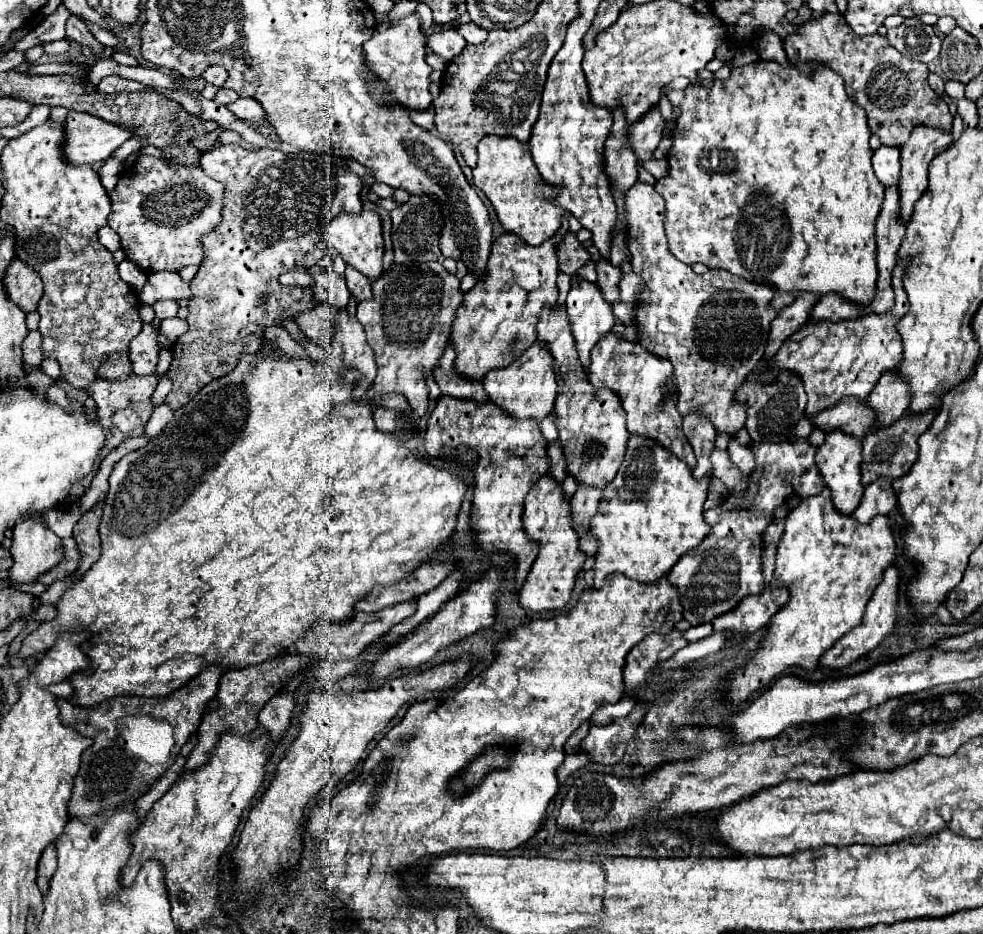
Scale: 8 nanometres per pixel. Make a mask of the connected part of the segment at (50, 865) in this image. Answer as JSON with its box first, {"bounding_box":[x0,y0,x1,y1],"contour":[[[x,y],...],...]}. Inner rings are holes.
{"bounding_box":[38,846,56,894],"contour":[[[48,846],[38,862],[38,888],[42,890],[42,894],[46,894],[46,886],[54,874],[54,866],[56,866],[56,850],[54,846]]]}

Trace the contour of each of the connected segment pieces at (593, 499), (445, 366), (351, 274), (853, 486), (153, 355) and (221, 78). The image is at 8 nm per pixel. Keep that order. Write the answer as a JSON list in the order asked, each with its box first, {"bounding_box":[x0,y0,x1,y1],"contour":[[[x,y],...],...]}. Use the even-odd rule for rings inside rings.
[{"bounding_box":[574,484,602,536],"contour":[[[580,484],[576,494],[574,494],[574,518],[578,518],[578,534],[582,536],[584,530],[588,530],[590,520],[594,518],[598,510],[598,502],[602,498],[600,486],[590,486],[590,484]]]},{"bounding_box":[434,342,488,402],"contour":[[[448,342],[446,352],[438,364],[438,370],[434,370],[434,380],[440,386],[442,396],[454,396],[454,398],[472,398],[478,402],[484,402],[488,396],[484,392],[484,386],[480,380],[470,380],[454,370],[456,352],[454,344]]]},{"bounding_box":[346,264,372,302],"contour":[[[346,264],[346,284],[348,284],[350,292],[356,296],[358,302],[370,298],[370,294],[372,294],[370,280],[362,272],[358,272],[356,268],[352,268],[350,264]]]},{"bounding_box":[816,430,864,514],"contour":[[[832,430],[826,436],[826,442],[816,452],[816,466],[824,478],[824,484],[832,490],[832,502],[842,510],[842,514],[852,514],[864,494],[862,486],[862,442],[842,430]]]},{"bounding_box":[130,324,158,374],"contour":[[[144,324],[142,332],[130,344],[130,360],[136,374],[154,374],[158,362],[158,330],[152,324]]]},{"bounding_box":[202,66,226,86],"contour":[[[208,66],[204,72],[202,72],[202,78],[206,80],[206,82],[210,82],[210,84],[214,84],[214,86],[220,86],[220,84],[224,84],[226,82],[226,68],[224,66]]]}]

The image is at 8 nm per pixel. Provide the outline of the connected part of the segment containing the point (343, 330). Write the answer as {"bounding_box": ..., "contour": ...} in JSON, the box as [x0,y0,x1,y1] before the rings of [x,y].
{"bounding_box":[326,308,376,394],"contour":[[[340,308],[336,312],[336,324],[334,324],[334,340],[328,350],[326,364],[332,370],[342,370],[342,366],[358,368],[362,372],[362,388],[358,388],[358,394],[364,394],[366,386],[372,384],[376,374],[376,364],[372,358],[372,348],[366,342],[366,334],[358,318],[352,318],[346,308]]]}

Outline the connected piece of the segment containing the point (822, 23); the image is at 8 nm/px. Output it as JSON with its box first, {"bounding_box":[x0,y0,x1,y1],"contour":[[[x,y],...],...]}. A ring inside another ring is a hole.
{"bounding_box":[784,14,952,146],"contour":[[[822,14],[798,26],[794,34],[784,38],[784,52],[790,62],[824,62],[844,78],[846,94],[866,110],[868,126],[880,136],[886,146],[902,146],[910,130],[918,124],[926,126],[952,126],[948,104],[926,82],[928,66],[912,62],[888,44],[882,34],[858,36],[850,30],[842,14]]]}

